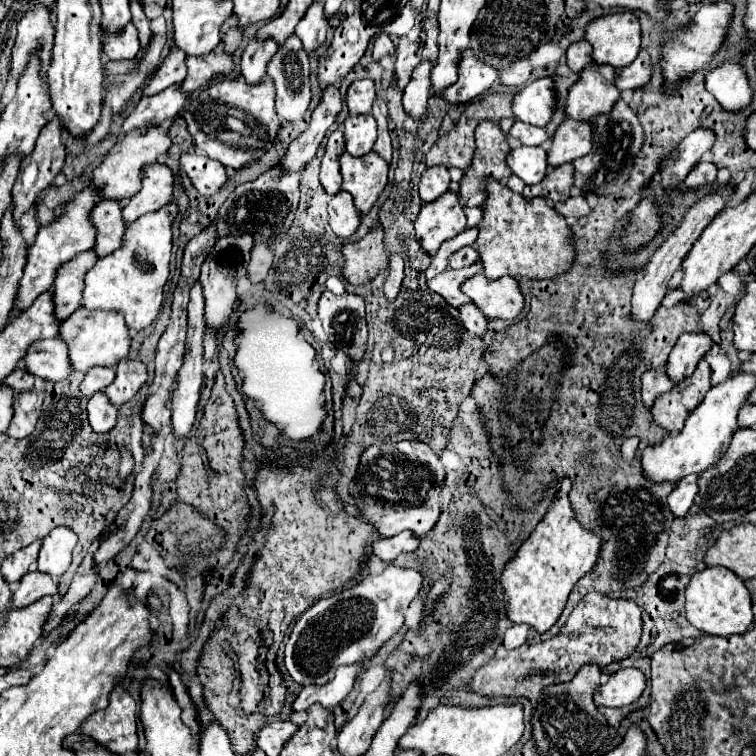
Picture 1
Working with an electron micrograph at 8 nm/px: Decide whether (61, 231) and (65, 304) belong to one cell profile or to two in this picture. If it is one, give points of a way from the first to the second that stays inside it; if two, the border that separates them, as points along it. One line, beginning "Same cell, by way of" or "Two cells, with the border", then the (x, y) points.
Two cells, with the border (53, 288), (60, 267), (72, 262), (76, 255), (94, 248)

